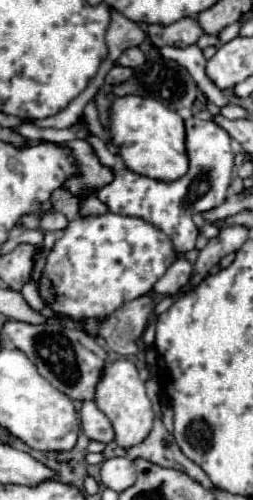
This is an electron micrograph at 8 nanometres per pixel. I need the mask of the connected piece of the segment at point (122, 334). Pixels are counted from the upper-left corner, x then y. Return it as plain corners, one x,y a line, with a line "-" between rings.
140,296
104,318
84,318
80,324
88,334
104,338
108,350
120,356
138,356
138,340
142,338
150,312
152,298

